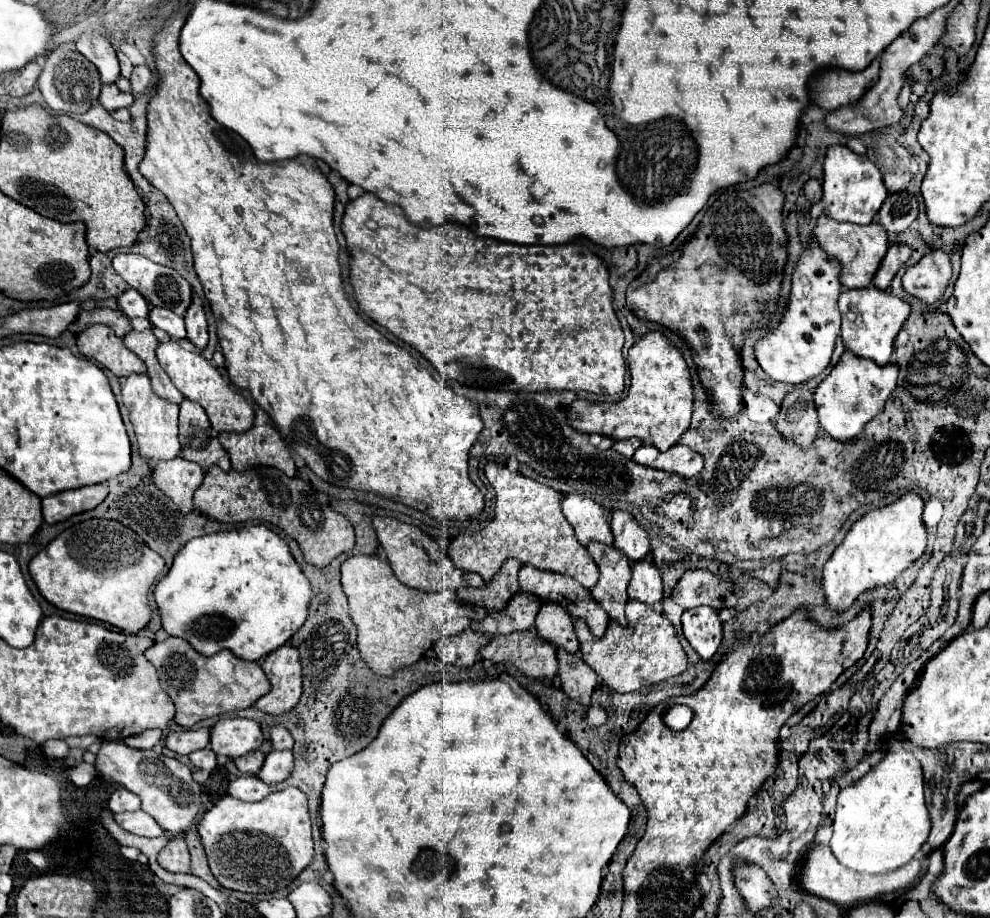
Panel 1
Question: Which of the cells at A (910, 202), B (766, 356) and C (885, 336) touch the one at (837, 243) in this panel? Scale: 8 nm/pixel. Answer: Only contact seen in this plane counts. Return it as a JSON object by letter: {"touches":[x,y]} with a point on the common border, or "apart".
{"A":{"touches":[883,227]},"B":{"touches":[830,257]},"C":{"touches":[859,288]}}

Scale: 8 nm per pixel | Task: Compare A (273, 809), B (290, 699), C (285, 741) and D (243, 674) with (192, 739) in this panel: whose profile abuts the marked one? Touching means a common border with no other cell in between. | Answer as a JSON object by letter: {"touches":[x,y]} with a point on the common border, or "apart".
{"A":"apart","B":"apart","C":"apart","D":{"touches":[186,728]}}

